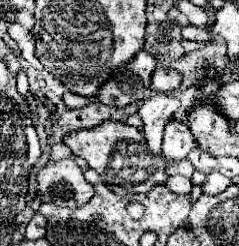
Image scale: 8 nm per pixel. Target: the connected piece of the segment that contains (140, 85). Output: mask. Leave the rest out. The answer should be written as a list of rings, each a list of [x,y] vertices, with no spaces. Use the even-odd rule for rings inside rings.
[[[148,52],[136,54],[136,58],[120,70],[114,70],[112,78],[100,88],[98,98],[108,106],[128,106],[138,104],[140,100],[148,98],[152,72],[156,70],[156,58]]]

